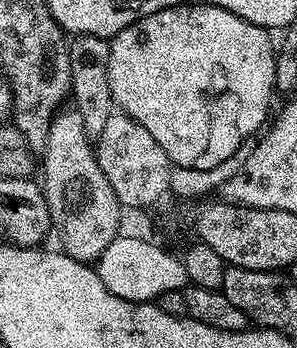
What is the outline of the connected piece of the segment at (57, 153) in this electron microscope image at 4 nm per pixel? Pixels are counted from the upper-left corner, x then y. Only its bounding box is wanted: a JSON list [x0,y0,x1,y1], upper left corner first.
[39,105,123,264]

